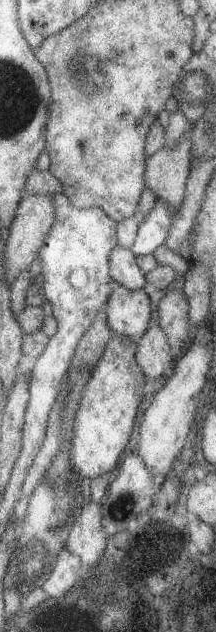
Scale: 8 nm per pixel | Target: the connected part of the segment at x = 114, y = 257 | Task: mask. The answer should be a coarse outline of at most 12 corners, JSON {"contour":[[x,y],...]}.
{"contour":[[113,247],[109,277],[127,291],[147,285],[131,251]]}

